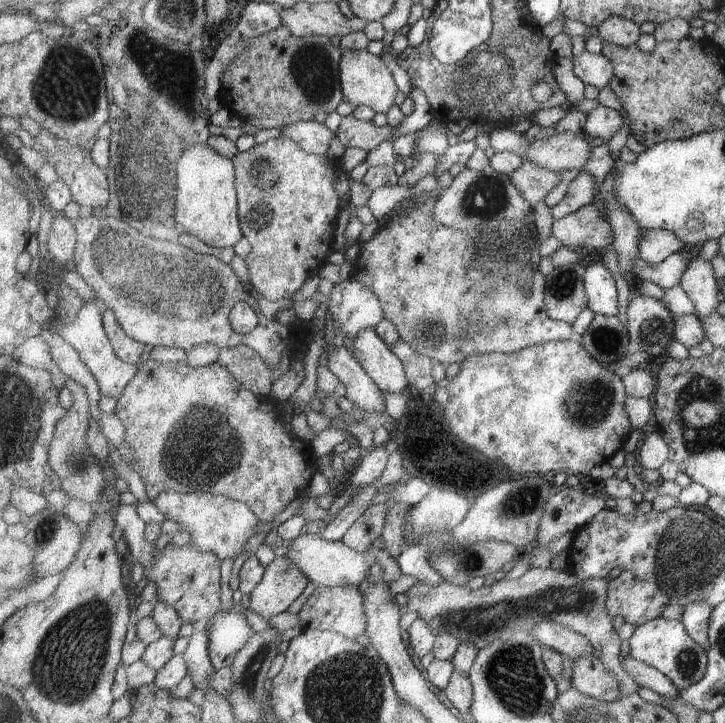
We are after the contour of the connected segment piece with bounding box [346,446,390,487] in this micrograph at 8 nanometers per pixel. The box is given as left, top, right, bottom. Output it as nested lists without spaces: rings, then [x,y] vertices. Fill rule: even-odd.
[[[384,446],[374,447],[372,451],[364,453],[359,466],[347,474],[346,481],[357,487],[375,484],[383,476],[389,459],[390,453]]]

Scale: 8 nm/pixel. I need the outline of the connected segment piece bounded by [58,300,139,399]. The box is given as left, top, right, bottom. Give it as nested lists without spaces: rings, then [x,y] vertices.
[[[100,300],[86,302],[85,306],[74,315],[74,319],[66,323],[65,328],[59,329],[58,333],[69,344],[77,348],[81,360],[87,364],[93,376],[97,378],[102,396],[111,396],[120,399],[129,381],[137,376],[139,366],[121,360],[117,352],[115,352],[104,327],[104,316],[101,316],[101,305],[102,301]]]

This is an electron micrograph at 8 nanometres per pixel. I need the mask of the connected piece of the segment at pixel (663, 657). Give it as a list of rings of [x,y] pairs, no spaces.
[[[662,616],[650,620],[636,627],[628,643],[633,657],[663,672],[680,691],[697,684],[707,672],[708,650],[688,633],[682,620],[665,620]]]

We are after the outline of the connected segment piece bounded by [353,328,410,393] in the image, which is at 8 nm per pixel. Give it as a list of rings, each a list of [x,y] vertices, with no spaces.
[[[367,328],[367,330],[361,330],[360,336],[357,336],[353,341],[355,358],[384,393],[403,392],[409,386],[410,382],[407,378],[405,365],[392,348],[386,342],[383,342],[383,339],[377,334],[375,329]]]

